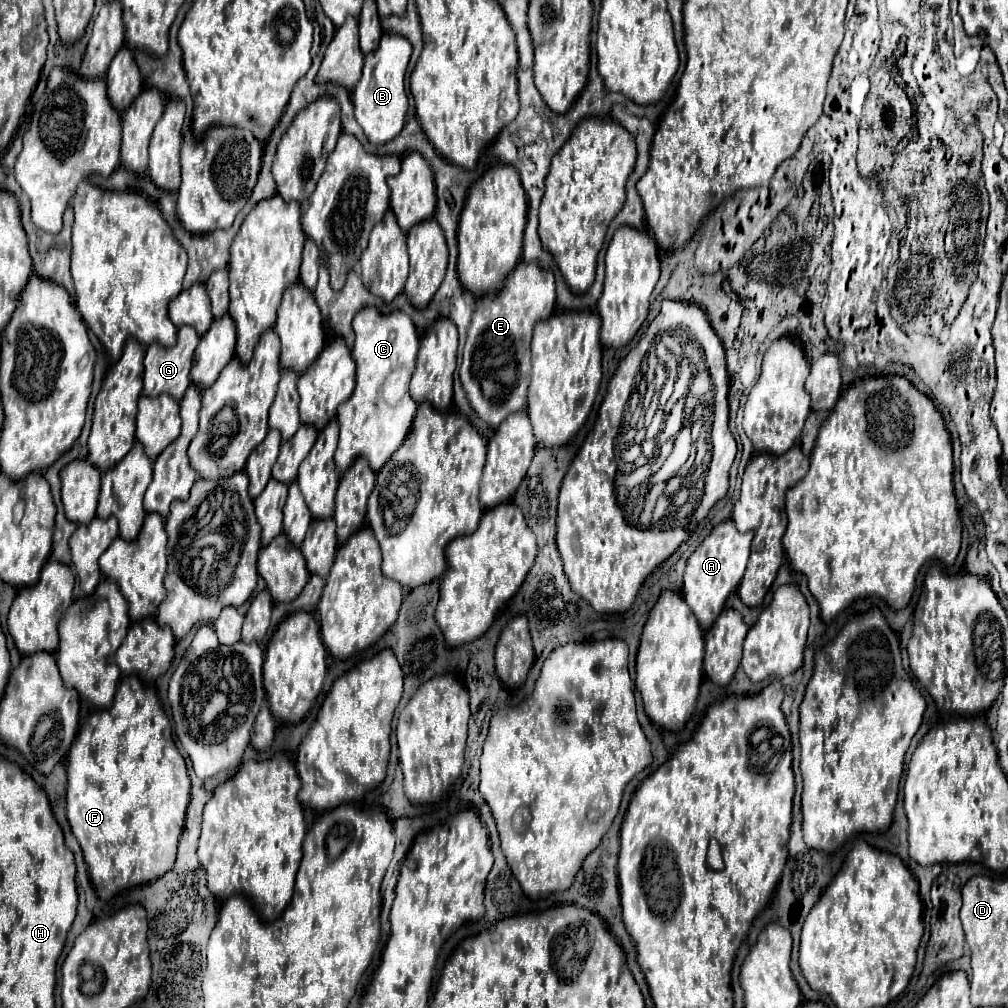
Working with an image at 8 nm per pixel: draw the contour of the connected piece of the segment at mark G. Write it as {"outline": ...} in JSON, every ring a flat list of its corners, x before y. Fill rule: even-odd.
{"outline":[[180,326,178,328,178,342,172,348,164,348,160,344,150,344,146,348,146,356,144,356,144,396,160,396,160,394,170,394,172,398,180,400,186,392,186,388,190,386,190,368,192,368,192,358,194,358,194,350,198,346,200,336,196,334,196,330,192,330,192,326]]}

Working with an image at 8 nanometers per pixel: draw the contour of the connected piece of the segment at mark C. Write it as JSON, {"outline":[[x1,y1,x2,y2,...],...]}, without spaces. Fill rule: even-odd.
{"outline":[[362,308,352,328,356,332,352,348,356,360,356,388,352,396,338,406,340,442,334,460,338,470,344,472,352,464,352,458,364,456,378,472,408,436,416,414,416,402,408,394,408,382,416,368,418,332,404,312,382,314,376,308]]}

